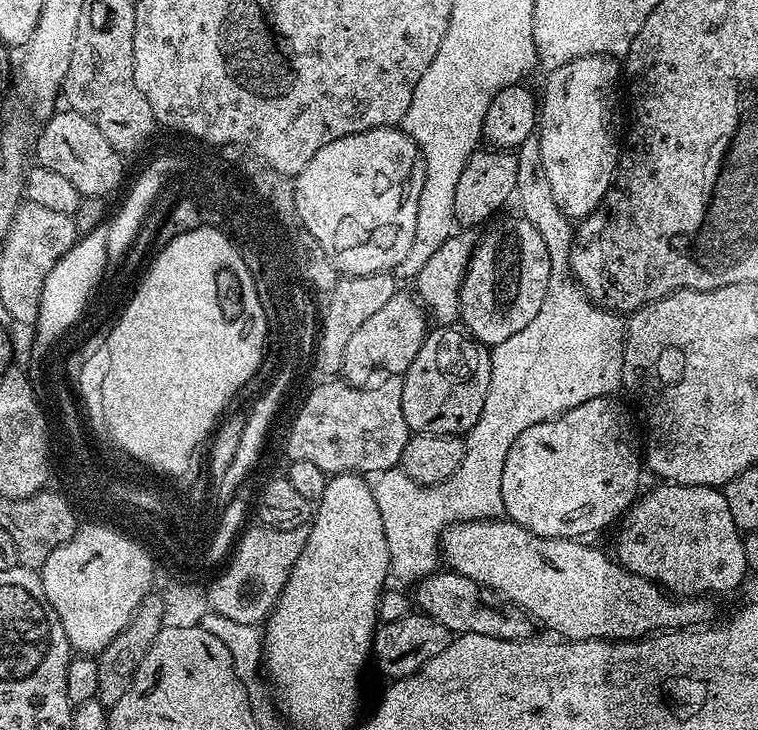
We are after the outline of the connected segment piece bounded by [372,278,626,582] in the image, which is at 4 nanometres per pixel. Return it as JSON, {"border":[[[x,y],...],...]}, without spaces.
{"border":[[[553,279],[548,284],[548,294],[544,297],[542,306],[538,310],[538,314],[534,314],[530,326],[526,326],[523,330],[518,330],[518,334],[513,334],[511,338],[506,338],[506,342],[495,345],[491,349],[492,369],[490,370],[490,386],[486,394],[486,402],[482,406],[482,414],[480,421],[468,431],[463,437],[464,441],[464,457],[462,458],[462,466],[458,466],[458,470],[451,476],[449,480],[445,480],[442,484],[419,484],[414,482],[403,468],[397,466],[395,468],[387,468],[385,472],[379,473],[375,477],[372,484],[372,493],[378,502],[378,514],[382,514],[382,530],[386,530],[386,550],[388,551],[388,566],[393,577],[397,576],[400,580],[409,580],[415,582],[422,576],[431,576],[437,571],[442,564],[442,556],[438,551],[440,548],[440,537],[452,527],[453,524],[460,524],[464,520],[498,520],[504,516],[504,503],[502,502],[502,470],[506,466],[506,454],[510,454],[510,446],[518,438],[518,434],[522,434],[522,430],[526,430],[530,426],[534,426],[543,420],[552,420],[555,416],[560,416],[564,412],[569,412],[574,406],[580,406],[582,402],[590,402],[590,398],[598,398],[599,396],[612,396],[621,391],[622,385],[620,375],[622,374],[622,358],[624,357],[624,329],[625,321],[621,319],[617,313],[599,307],[592,303],[587,296],[584,295],[579,284],[568,282],[565,287],[562,286],[559,279]]]}

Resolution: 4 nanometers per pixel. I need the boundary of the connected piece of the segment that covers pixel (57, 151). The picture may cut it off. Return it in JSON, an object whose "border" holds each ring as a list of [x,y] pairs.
{"border":[[[71,110],[63,111],[57,111],[45,119],[49,120],[36,140],[36,152],[34,148],[34,156],[40,159],[37,160],[39,167],[54,170],[54,174],[62,174],[62,178],[66,178],[80,191],[81,197],[111,197],[111,192],[126,180],[126,164],[120,161],[123,160],[121,153],[110,146],[110,142],[106,142],[106,134],[102,134],[102,130],[98,130],[90,118]]]}

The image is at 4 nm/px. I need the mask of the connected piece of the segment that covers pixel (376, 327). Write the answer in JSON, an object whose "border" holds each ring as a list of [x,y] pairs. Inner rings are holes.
{"border":[[[399,295],[390,298],[382,310],[377,310],[371,318],[362,322],[361,328],[354,333],[354,338],[346,346],[342,376],[353,386],[364,386],[369,383],[372,372],[380,374],[402,374],[414,362],[418,350],[422,346],[430,324],[424,321],[423,309],[410,300],[405,304]]]}

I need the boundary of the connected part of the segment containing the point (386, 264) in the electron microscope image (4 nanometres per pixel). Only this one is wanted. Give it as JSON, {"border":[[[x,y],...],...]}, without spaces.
{"border":[[[389,126],[387,128],[375,128],[366,130],[362,134],[354,134],[346,138],[338,138],[338,142],[330,142],[330,146],[322,146],[318,154],[308,163],[308,172],[295,177],[295,205],[297,211],[302,214],[302,219],[308,220],[308,228],[316,231],[318,242],[324,242],[324,249],[332,252],[334,259],[340,264],[340,268],[349,270],[364,270],[366,274],[374,272],[392,272],[406,258],[410,250],[410,242],[414,242],[414,226],[418,222],[418,206],[416,205],[416,192],[414,191],[414,180],[412,184],[412,171],[418,168],[418,153],[416,144],[399,127]]]}

